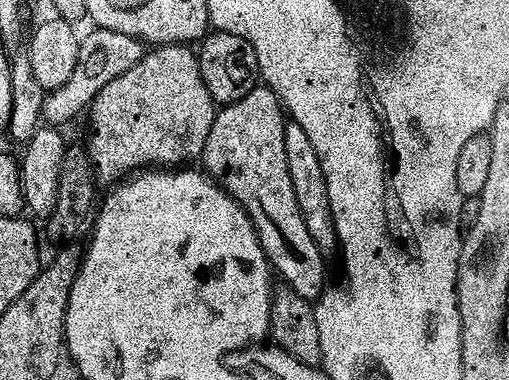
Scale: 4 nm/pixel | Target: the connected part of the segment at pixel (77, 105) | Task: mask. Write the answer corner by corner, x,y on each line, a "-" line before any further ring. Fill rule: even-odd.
101,28
91,29
91,34
81,39
78,47
78,59
76,68
72,70
72,76
60,84
60,88
49,91
44,100
42,109
43,119
49,125
59,128
65,127
65,122
70,122
78,113
85,111
94,97
116,76
124,76
132,64
136,64
142,59
144,53
144,43
141,38
133,38
124,32
112,32

